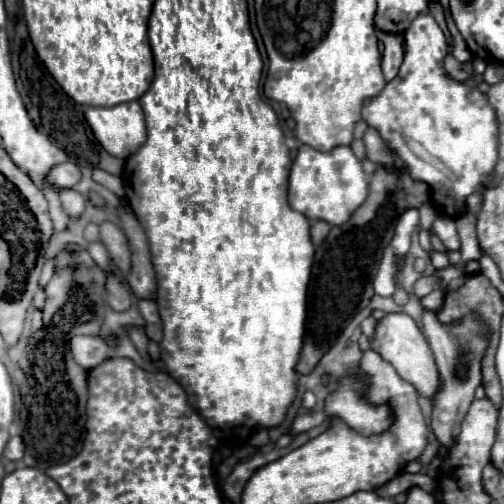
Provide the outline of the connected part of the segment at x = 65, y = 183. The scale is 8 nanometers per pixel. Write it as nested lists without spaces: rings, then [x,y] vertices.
[[[63,162],[51,170],[51,182],[55,188],[71,188],[81,180],[81,172],[73,162]]]

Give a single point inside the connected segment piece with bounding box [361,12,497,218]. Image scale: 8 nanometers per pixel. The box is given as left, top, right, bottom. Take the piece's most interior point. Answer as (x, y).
(446, 132)

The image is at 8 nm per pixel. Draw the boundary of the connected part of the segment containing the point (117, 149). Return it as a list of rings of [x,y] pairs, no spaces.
[[[139,102],[111,108],[91,106],[87,108],[85,118],[101,146],[117,158],[129,158],[147,138],[145,116]]]

